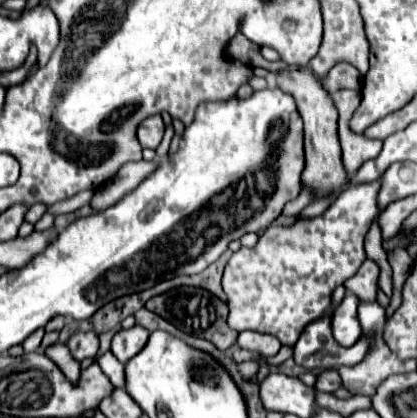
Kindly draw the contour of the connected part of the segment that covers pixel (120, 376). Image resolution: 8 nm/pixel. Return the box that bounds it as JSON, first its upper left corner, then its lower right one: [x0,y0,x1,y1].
[97,351,125,387]

